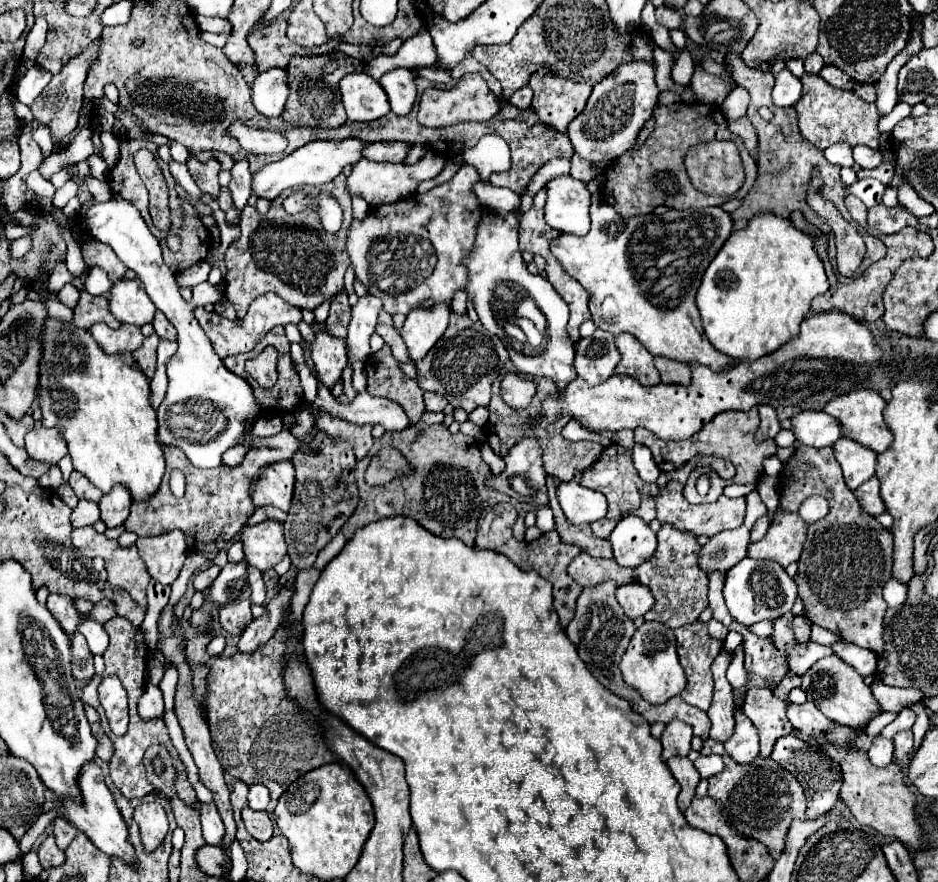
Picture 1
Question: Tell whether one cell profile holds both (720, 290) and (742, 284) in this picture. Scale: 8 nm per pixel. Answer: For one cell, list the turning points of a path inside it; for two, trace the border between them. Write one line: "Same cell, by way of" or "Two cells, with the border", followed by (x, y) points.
Same cell, by way of (733, 298)

